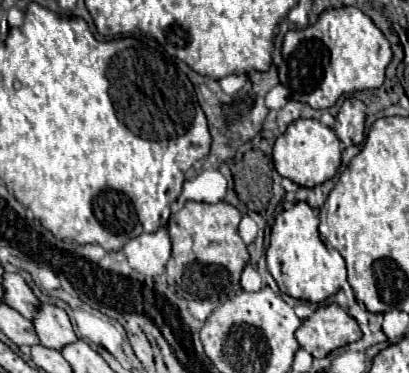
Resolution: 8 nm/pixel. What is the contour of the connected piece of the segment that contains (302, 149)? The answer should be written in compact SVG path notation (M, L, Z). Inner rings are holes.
M296 120L274 144L274 168L280 176L290 178L298 186L320 186L330 180L340 168L340 140L338 136L318 120Z

